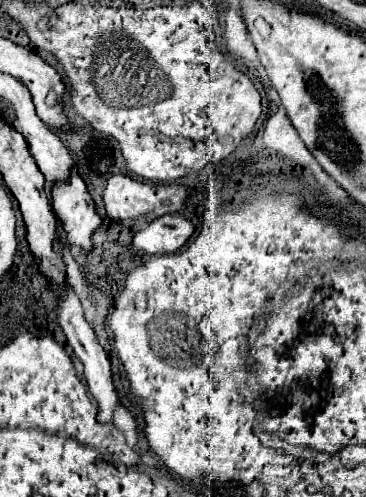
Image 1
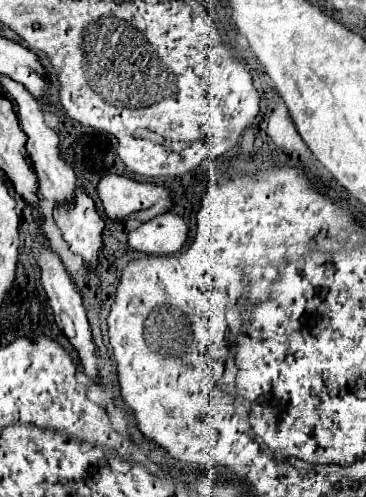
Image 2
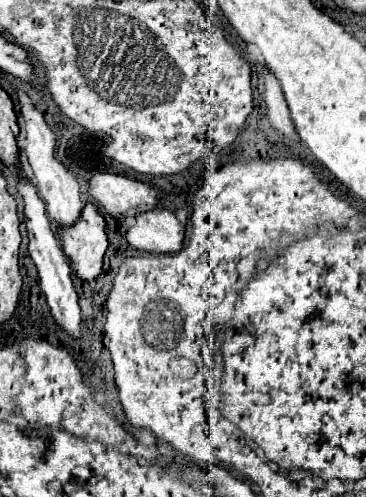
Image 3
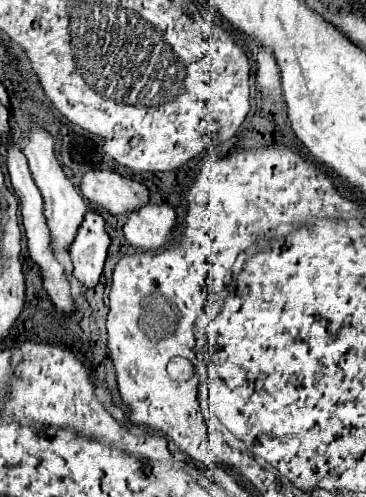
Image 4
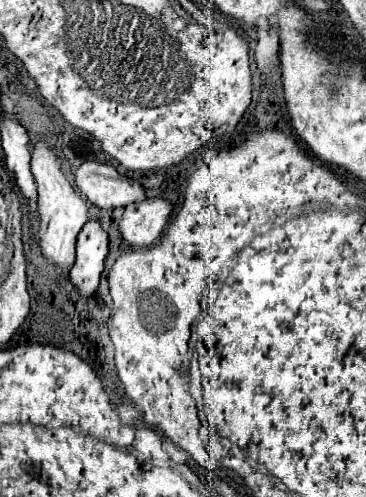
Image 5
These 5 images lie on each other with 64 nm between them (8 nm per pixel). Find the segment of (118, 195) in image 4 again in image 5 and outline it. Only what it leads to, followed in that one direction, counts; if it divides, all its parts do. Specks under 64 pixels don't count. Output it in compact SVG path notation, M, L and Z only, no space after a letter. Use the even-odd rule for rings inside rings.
M92 160L84 162L76 170L76 186L92 204L106 210L126 208L128 204L138 204L146 198L146 192L138 182L120 176L108 164L98 164Z

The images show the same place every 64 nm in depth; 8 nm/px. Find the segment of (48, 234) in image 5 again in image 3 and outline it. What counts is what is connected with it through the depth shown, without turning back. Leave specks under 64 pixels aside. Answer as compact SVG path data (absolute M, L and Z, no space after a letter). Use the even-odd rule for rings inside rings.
M14 88L18 94L18 102L20 102L20 114L24 118L24 126L26 126L26 138L28 138L28 146L26 146L26 160L32 168L32 176L36 182L36 188L40 190L40 194L46 200L46 208L48 214L54 220L54 228L64 226L64 224L72 224L80 210L82 210L82 200L80 200L80 186L74 178L74 174L64 168L64 164L60 164L60 160L56 158L56 134L52 132L52 128L46 124L42 112L34 106L34 102L30 100L30 96L26 92L22 92L20 88Z

